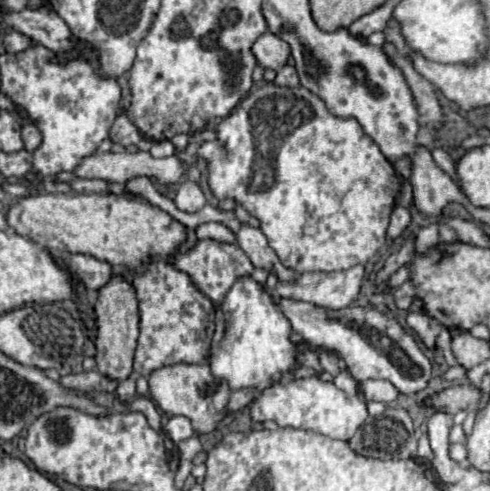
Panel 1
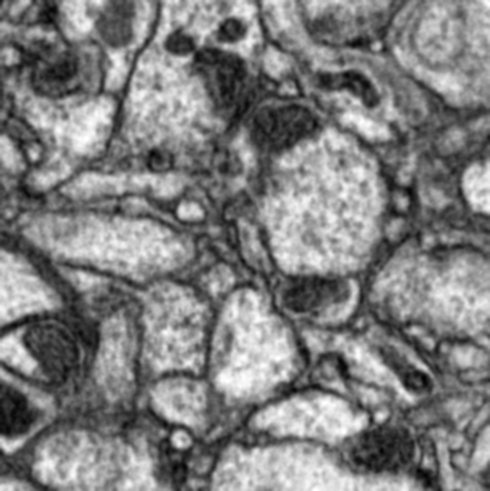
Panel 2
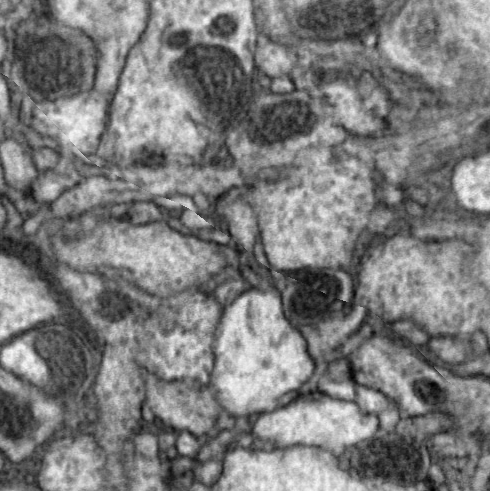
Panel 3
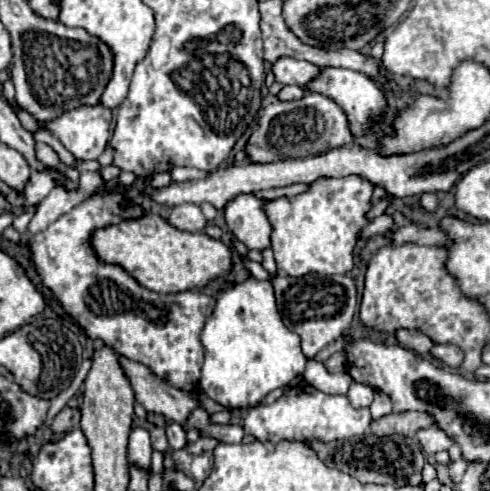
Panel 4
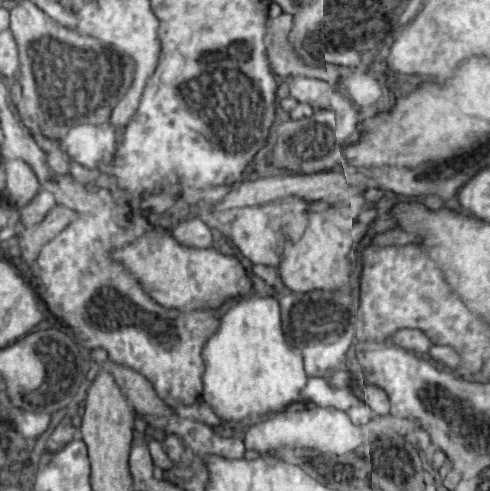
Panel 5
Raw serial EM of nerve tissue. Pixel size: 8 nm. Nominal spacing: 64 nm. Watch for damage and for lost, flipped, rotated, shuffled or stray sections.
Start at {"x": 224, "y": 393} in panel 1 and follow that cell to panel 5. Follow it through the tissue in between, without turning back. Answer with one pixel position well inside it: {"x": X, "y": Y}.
{"x": 142, "y": 396}

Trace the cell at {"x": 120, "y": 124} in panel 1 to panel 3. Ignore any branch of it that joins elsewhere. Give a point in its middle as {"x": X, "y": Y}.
{"x": 106, "y": 150}

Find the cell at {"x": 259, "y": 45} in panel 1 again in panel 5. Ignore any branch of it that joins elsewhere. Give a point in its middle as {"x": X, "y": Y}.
{"x": 316, "y": 93}

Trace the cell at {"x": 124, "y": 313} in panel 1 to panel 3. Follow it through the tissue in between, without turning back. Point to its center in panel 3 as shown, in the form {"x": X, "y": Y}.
{"x": 120, "y": 383}

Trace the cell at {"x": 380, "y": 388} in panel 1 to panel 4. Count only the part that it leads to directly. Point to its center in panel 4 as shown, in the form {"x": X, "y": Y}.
{"x": 360, "y": 395}

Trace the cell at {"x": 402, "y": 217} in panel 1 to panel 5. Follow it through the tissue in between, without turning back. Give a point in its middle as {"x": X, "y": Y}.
{"x": 362, "y": 230}

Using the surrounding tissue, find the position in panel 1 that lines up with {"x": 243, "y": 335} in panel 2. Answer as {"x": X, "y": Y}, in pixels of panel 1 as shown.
{"x": 241, "y": 324}

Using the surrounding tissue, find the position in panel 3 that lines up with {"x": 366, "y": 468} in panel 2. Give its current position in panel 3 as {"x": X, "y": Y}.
{"x": 374, "y": 474}

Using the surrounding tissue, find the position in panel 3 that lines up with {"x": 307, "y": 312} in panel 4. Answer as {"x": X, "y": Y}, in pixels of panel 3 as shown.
{"x": 315, "y": 318}

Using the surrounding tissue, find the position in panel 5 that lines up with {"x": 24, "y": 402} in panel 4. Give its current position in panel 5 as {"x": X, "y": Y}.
{"x": 25, "y": 411}

